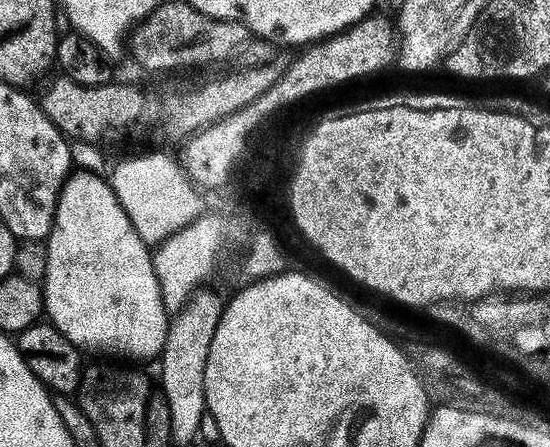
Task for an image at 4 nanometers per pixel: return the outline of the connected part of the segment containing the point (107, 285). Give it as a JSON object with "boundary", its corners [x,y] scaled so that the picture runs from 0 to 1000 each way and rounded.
{"boundary":[[[147,378],[124,391],[102,450],[102,481],[84,548],[87,588],[76,633],[84,711],[105,734],[105,743],[113,743],[113,752],[120,752],[120,761],[144,774],[147,785],[205,792],[211,799],[205,803],[231,805],[240,814],[262,814],[255,810],[295,792],[309,696],[296,680],[278,562],[271,544],[251,528],[195,396]]]}

